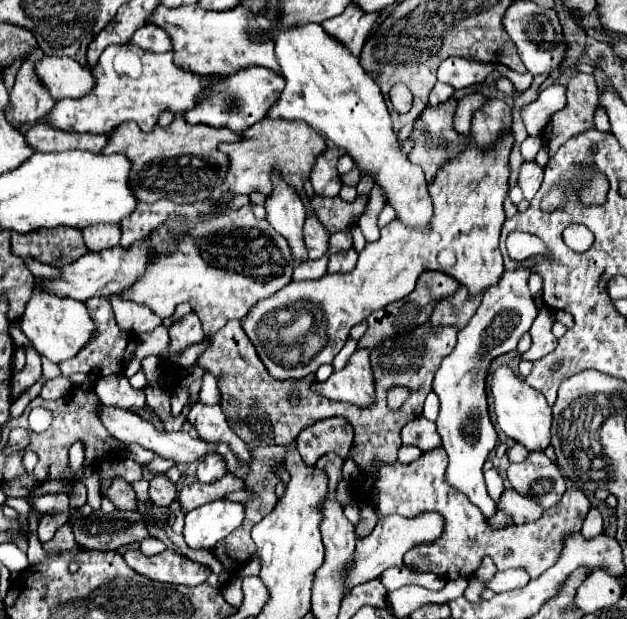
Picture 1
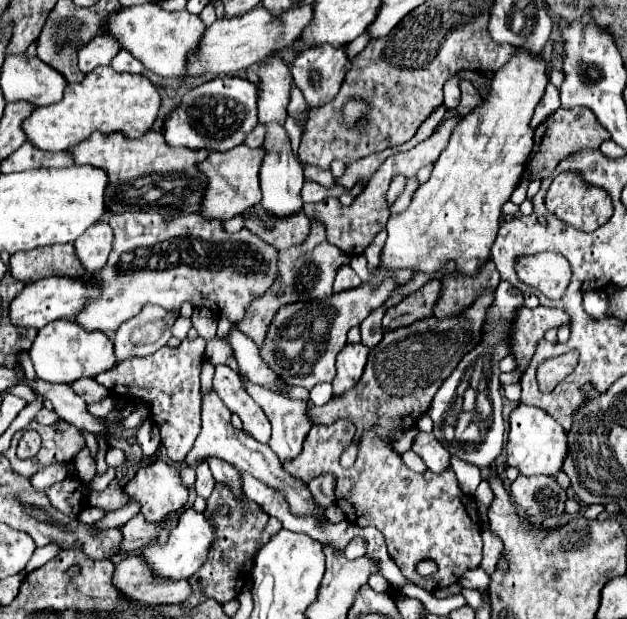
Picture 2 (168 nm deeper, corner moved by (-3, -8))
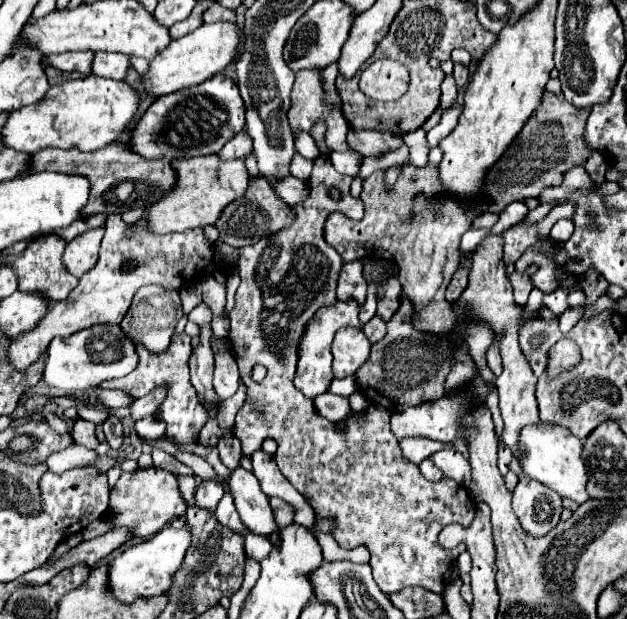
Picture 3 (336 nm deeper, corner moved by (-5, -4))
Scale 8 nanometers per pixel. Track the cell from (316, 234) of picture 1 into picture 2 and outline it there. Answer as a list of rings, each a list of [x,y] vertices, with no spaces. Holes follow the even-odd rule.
[[[254,205],[252,211],[244,211],[242,217],[244,229],[250,229],[250,233],[258,233],[262,241],[274,245],[276,249],[300,245],[310,229],[310,219],[302,209],[298,213],[292,213],[290,217],[274,217],[272,213],[266,213],[262,205]]]

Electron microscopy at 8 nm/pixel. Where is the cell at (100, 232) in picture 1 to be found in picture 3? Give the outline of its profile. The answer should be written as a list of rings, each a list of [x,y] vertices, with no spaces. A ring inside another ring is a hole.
[[[96,227],[96,229],[88,229],[86,233],[74,237],[66,245],[62,261],[72,275],[82,277],[82,273],[86,273],[88,269],[96,265],[102,237],[104,237],[104,227]]]

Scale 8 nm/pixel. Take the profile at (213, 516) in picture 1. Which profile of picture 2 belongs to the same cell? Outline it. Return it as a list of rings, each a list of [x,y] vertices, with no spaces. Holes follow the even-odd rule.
[[[184,509],[178,525],[170,531],[170,537],[164,545],[160,545],[158,541],[152,541],[150,545],[146,545],[140,553],[140,557],[146,561],[148,569],[152,571],[154,579],[170,579],[170,581],[178,581],[178,579],[188,579],[190,575],[194,575],[200,565],[206,561],[208,549],[214,541],[214,525],[204,517],[204,513],[198,513],[194,509]]]

